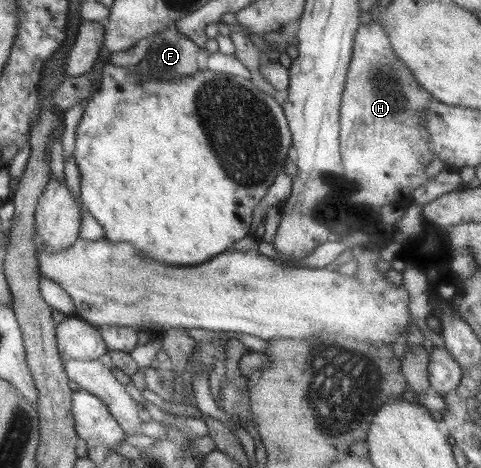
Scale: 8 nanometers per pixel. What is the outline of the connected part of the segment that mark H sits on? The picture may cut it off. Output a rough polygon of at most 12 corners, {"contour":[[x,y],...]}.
{"contour":[[380,21],[340,104],[343,176],[367,209],[415,204],[436,98]]}

